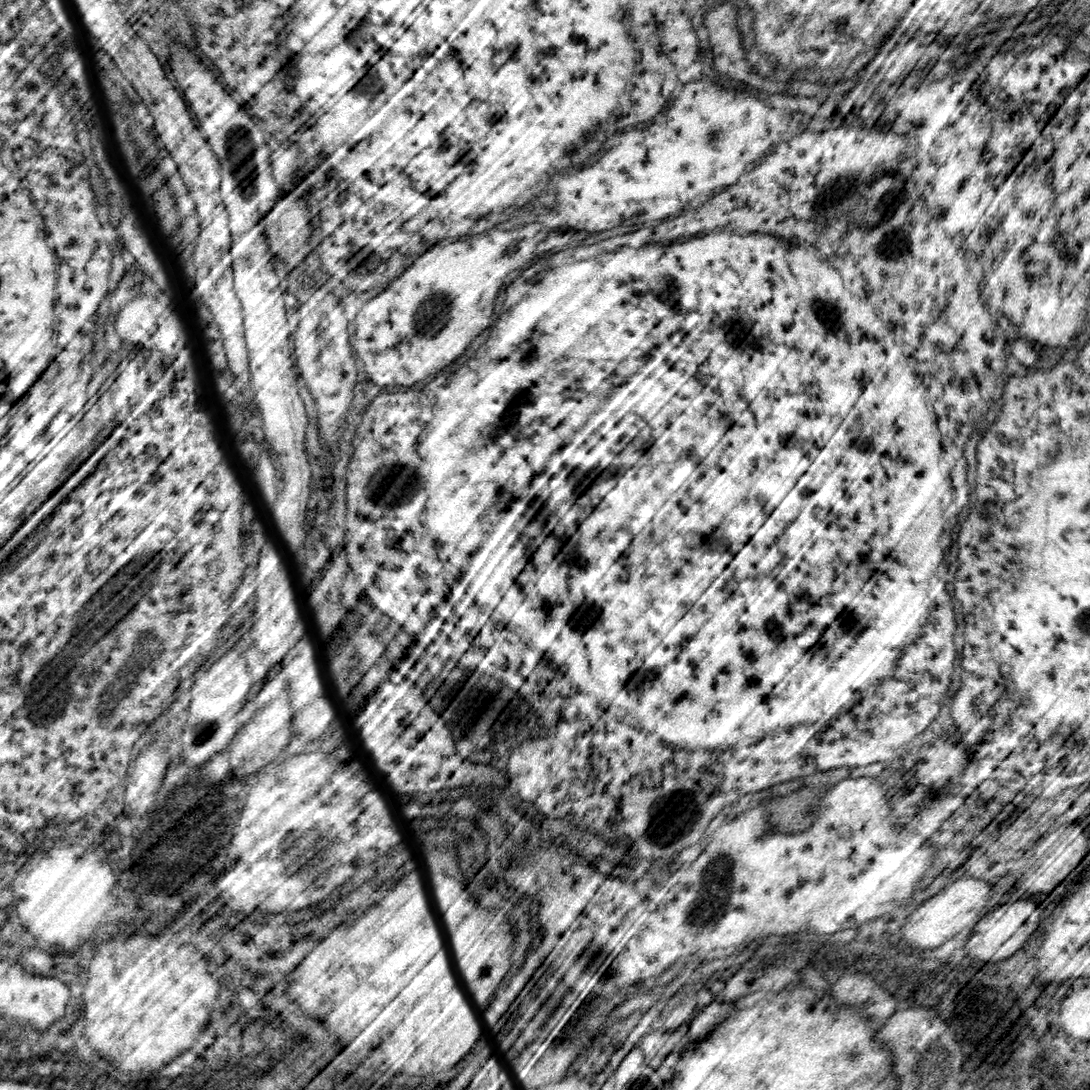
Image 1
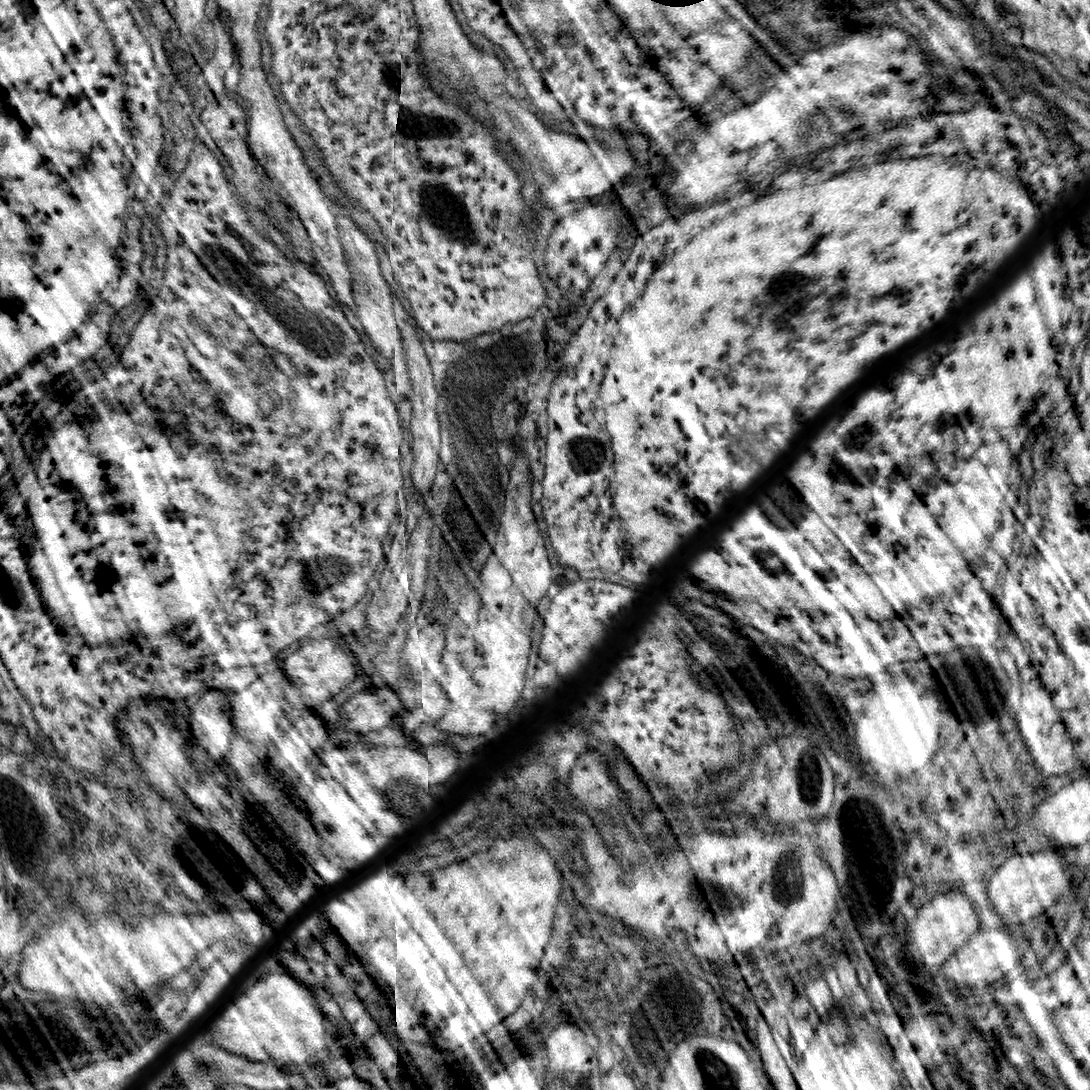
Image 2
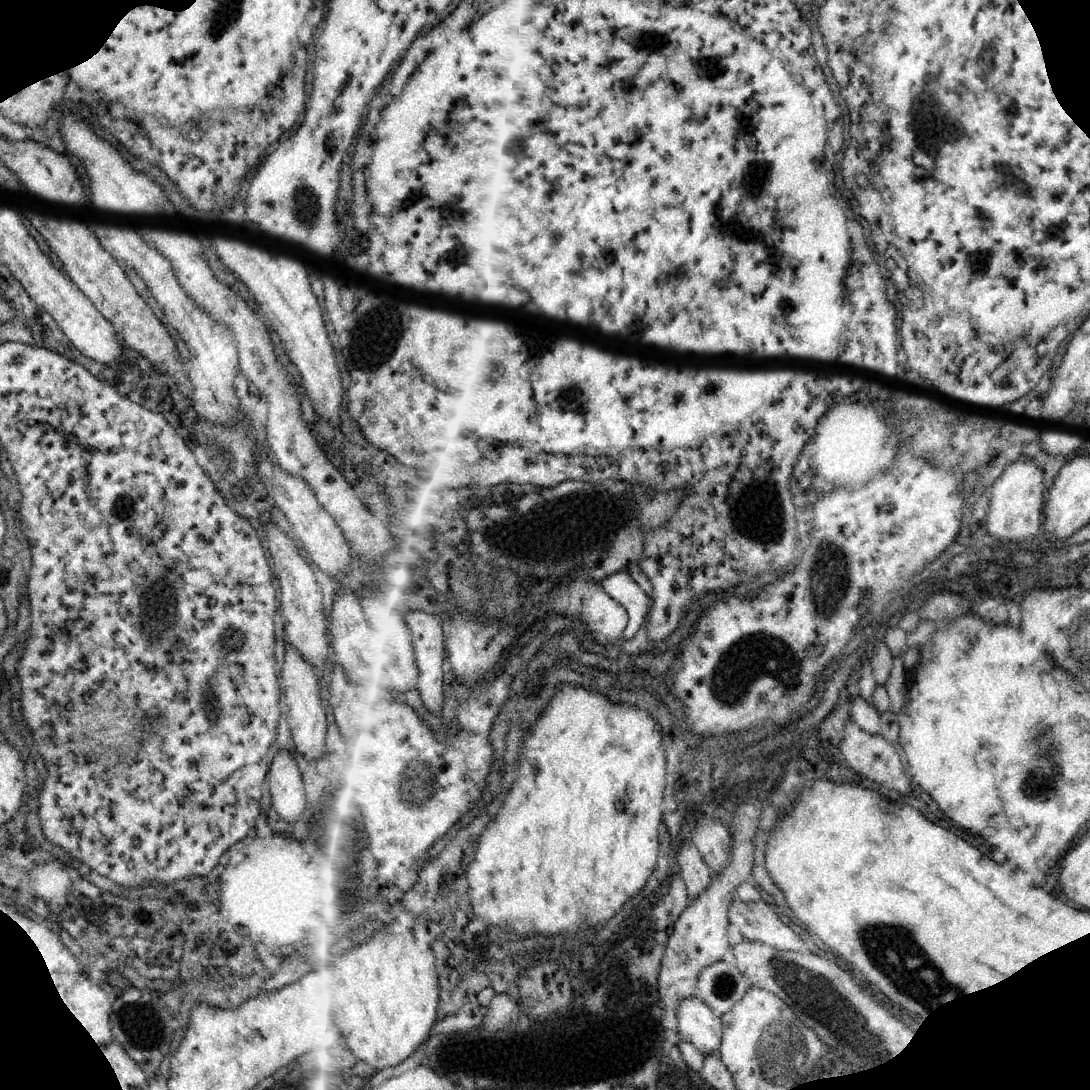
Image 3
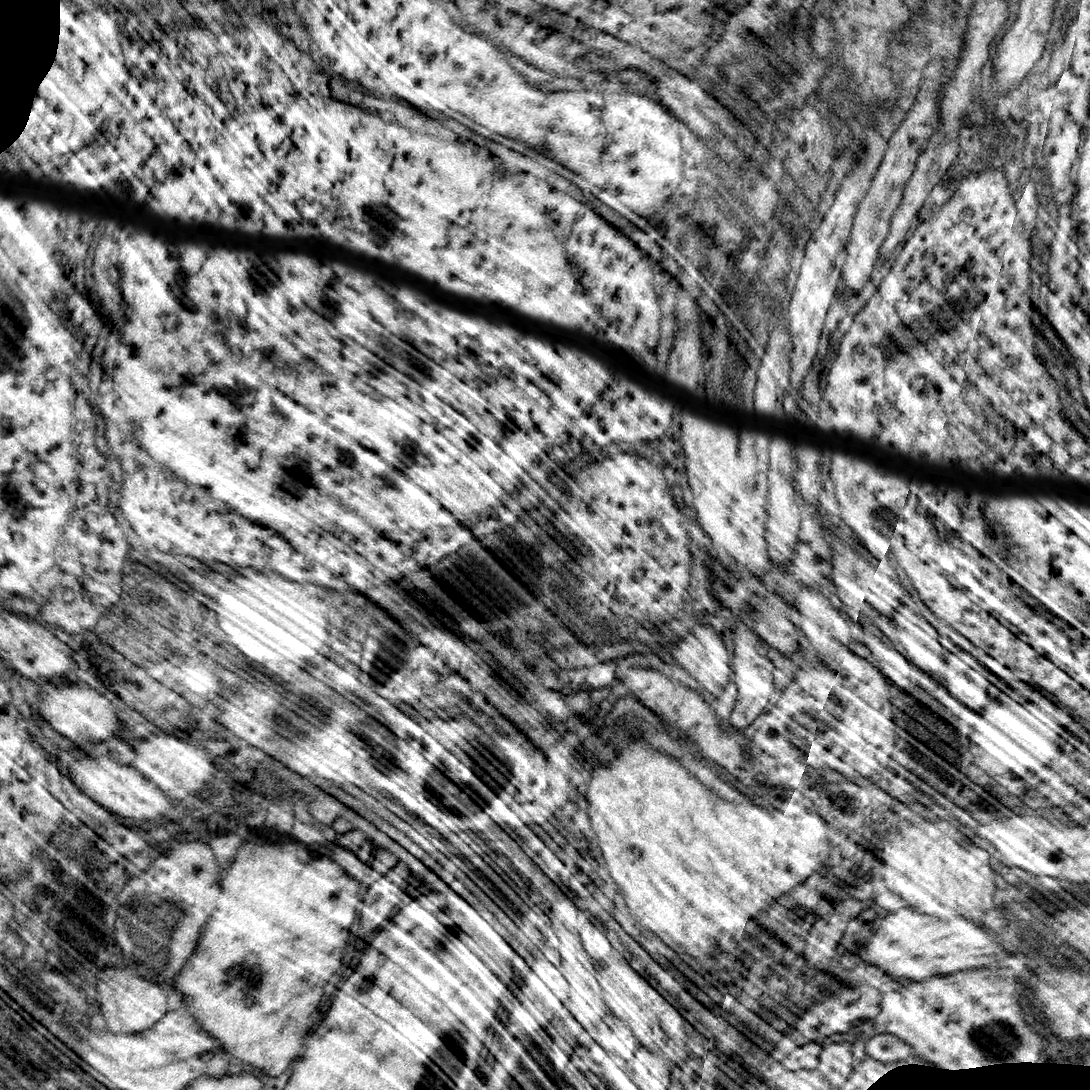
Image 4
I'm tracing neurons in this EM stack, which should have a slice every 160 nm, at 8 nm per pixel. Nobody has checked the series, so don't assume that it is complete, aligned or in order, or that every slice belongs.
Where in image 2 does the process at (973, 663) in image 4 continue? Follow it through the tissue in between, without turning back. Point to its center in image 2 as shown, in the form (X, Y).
(210, 729)

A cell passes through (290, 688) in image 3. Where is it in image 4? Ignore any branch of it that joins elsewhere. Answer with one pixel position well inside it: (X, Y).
(919, 637)

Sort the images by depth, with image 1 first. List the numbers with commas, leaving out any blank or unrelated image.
1, 3, 4, 2

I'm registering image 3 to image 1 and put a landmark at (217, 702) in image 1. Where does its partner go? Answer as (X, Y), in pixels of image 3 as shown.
(291, 657)

